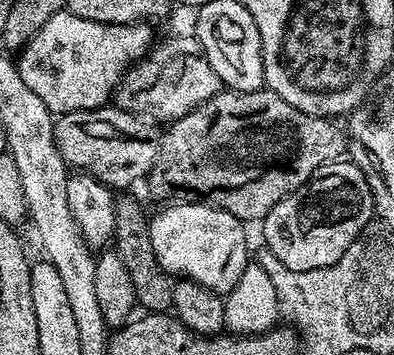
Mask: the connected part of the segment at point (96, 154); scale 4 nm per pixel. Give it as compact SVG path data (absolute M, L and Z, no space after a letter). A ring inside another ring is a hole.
M106 104L97 110L76 110L60 115L54 121L53 131L66 167L95 176L107 187L118 188L140 178L142 181L155 164L159 134L148 124L136 113Z

